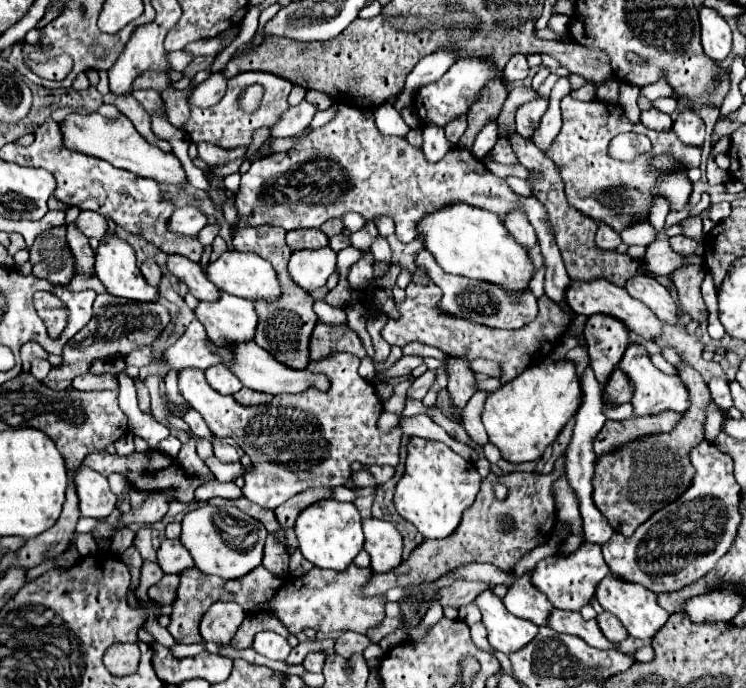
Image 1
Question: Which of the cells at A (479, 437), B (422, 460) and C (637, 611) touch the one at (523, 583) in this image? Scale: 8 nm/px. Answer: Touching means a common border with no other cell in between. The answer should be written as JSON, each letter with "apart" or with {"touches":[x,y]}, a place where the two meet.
{"A":"apart","B":"apart","C":"apart"}

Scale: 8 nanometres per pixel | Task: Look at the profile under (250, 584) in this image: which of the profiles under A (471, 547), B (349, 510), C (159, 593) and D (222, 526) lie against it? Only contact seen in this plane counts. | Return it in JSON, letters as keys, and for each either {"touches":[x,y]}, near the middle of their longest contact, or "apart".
{"A":{"touches":[365,584]},"B":{"touches":[332,569]},"C":{"touches":[175,590]},"D":{"touches":[225,578]}}

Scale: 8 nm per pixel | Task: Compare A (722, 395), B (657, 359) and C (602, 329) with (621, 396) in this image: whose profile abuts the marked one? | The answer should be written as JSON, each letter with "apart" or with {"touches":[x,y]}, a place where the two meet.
{"A":"apart","B":"apart","C":{"touches":[609,377]}}

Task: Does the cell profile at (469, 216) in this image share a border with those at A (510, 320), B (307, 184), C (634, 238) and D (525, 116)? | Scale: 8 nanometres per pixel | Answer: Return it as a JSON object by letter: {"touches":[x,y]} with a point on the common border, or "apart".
{"A":{"touches":[473,278]},"B":{"touches":[455,204]},"C":"apart","D":"apart"}

